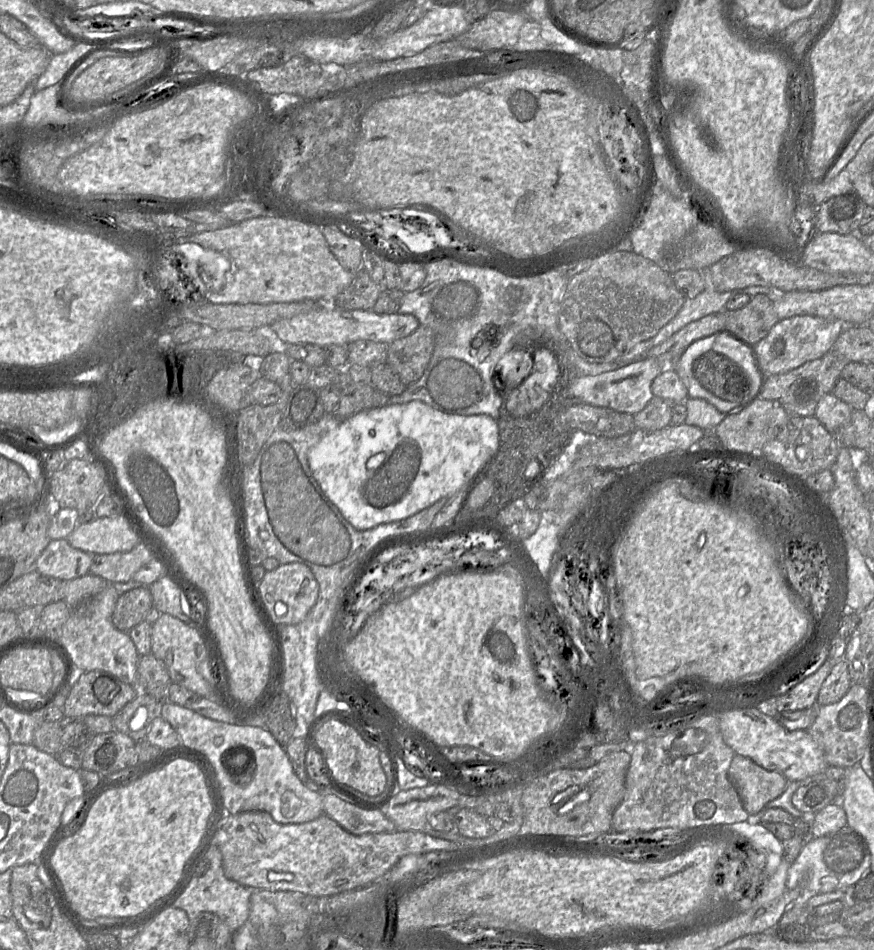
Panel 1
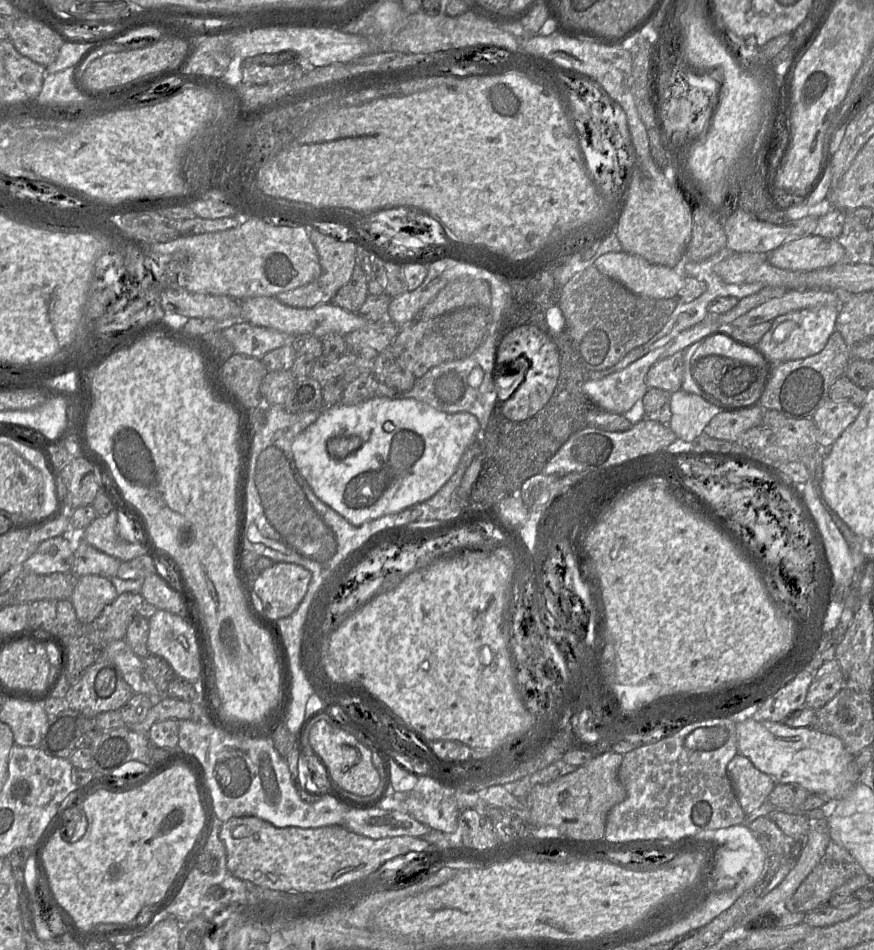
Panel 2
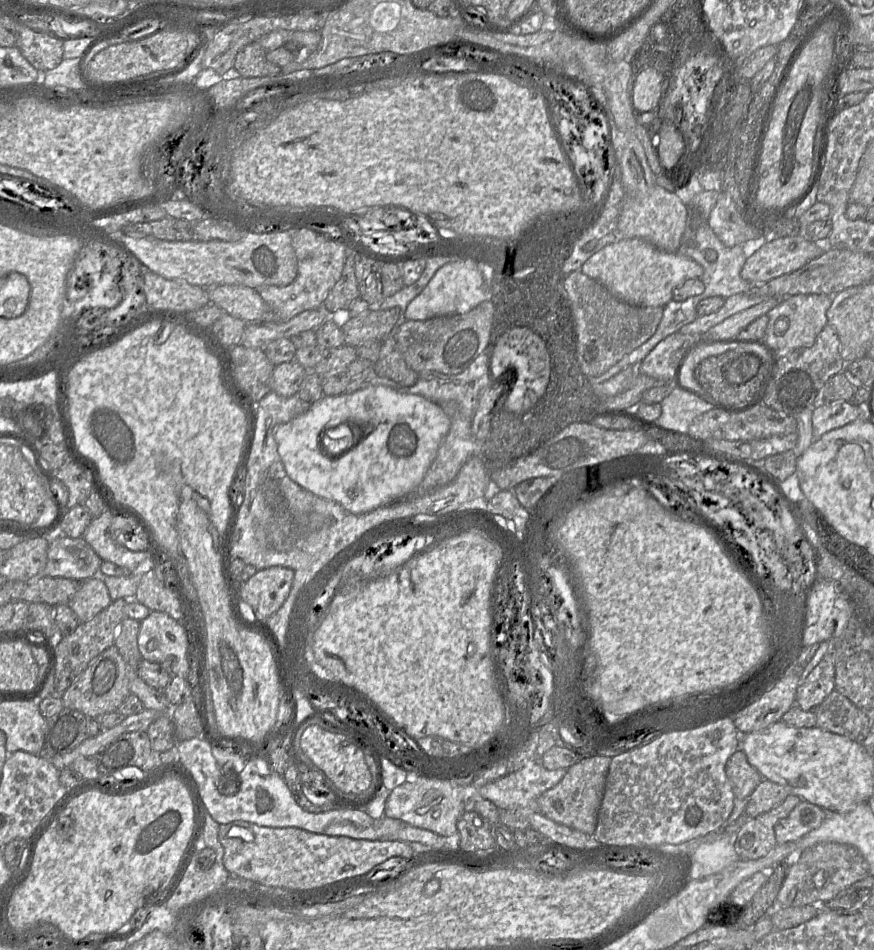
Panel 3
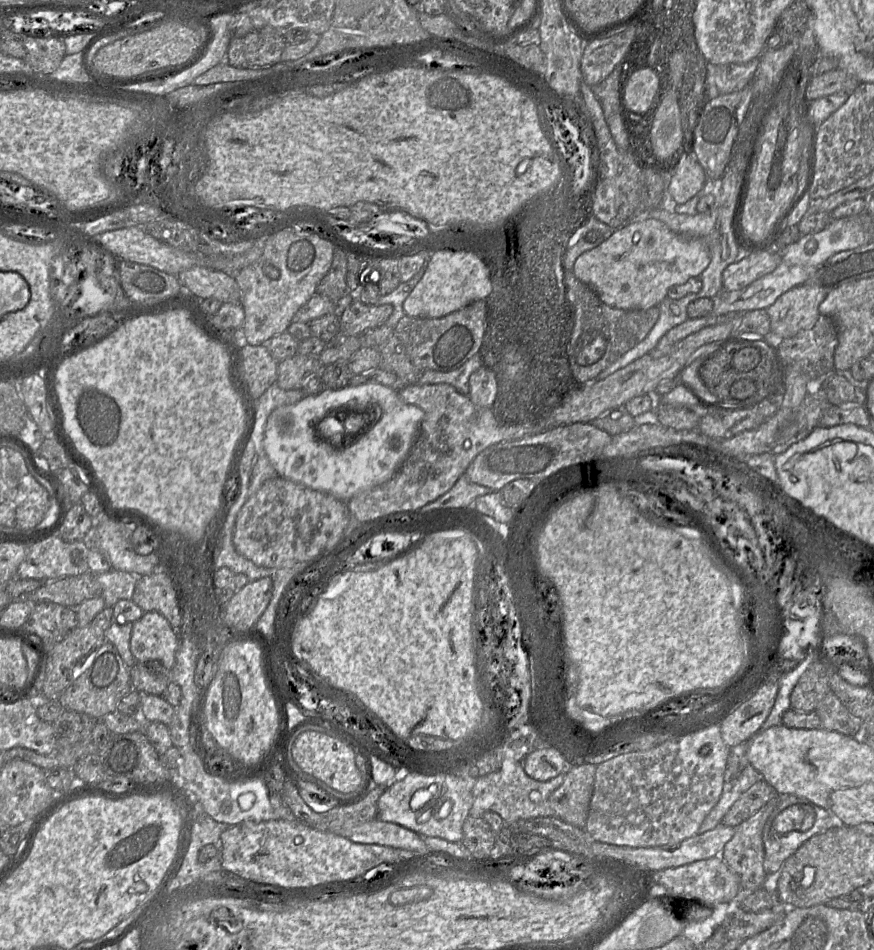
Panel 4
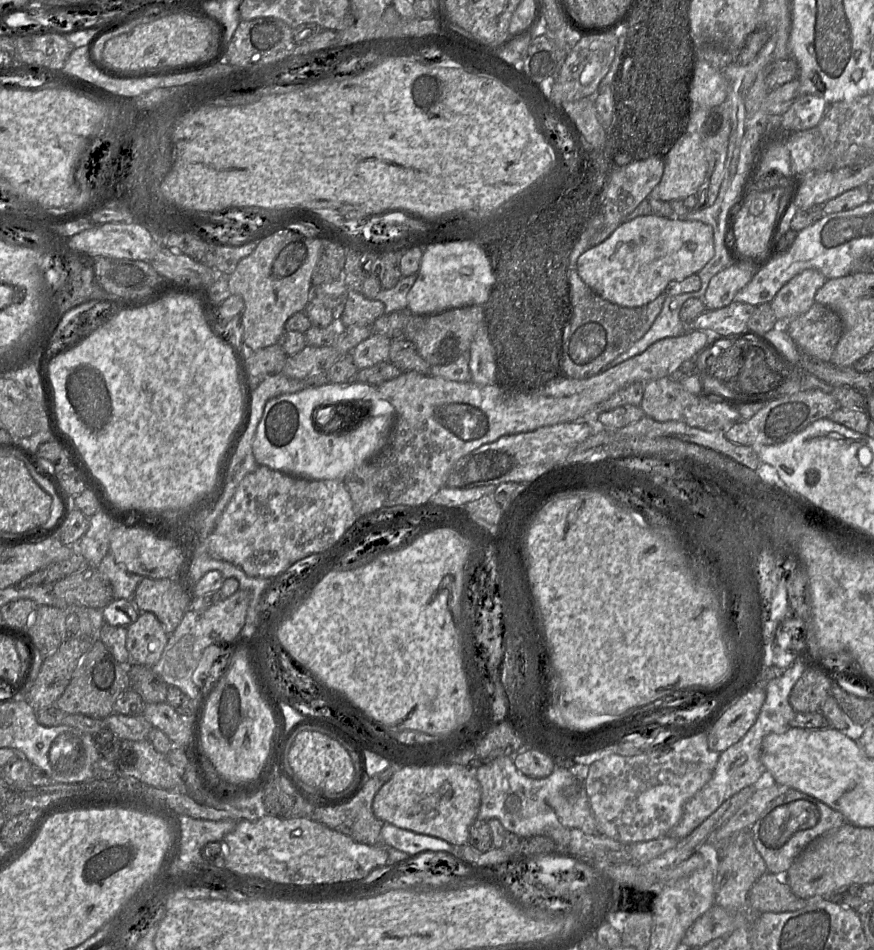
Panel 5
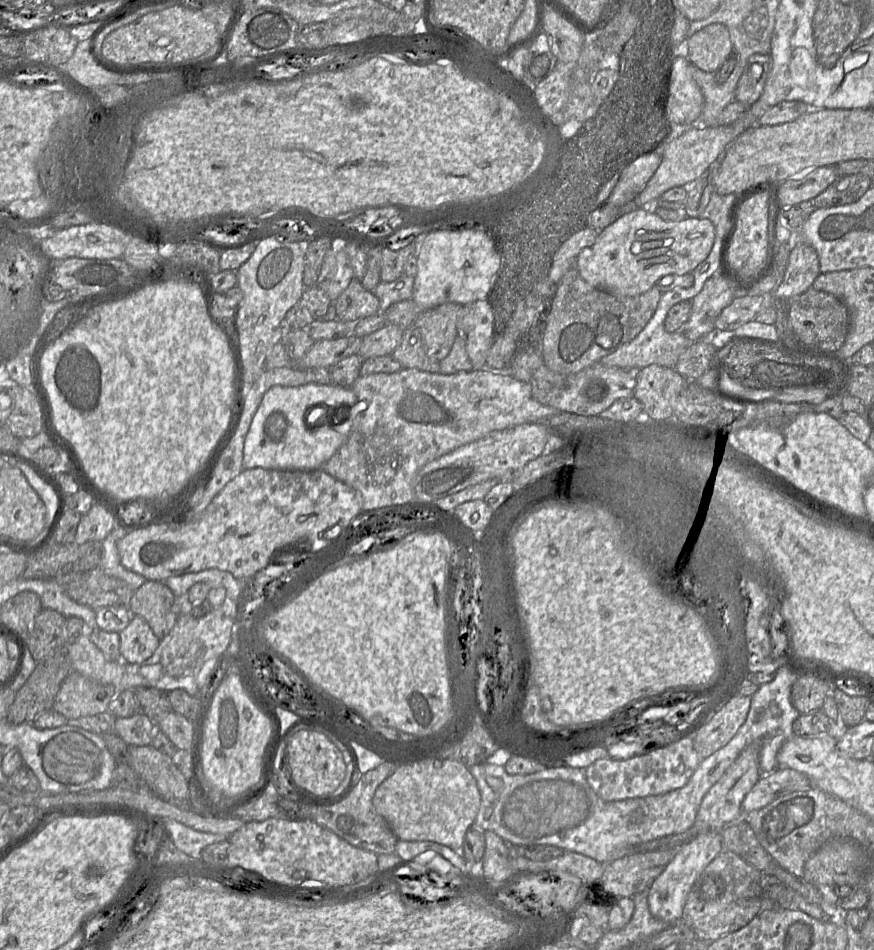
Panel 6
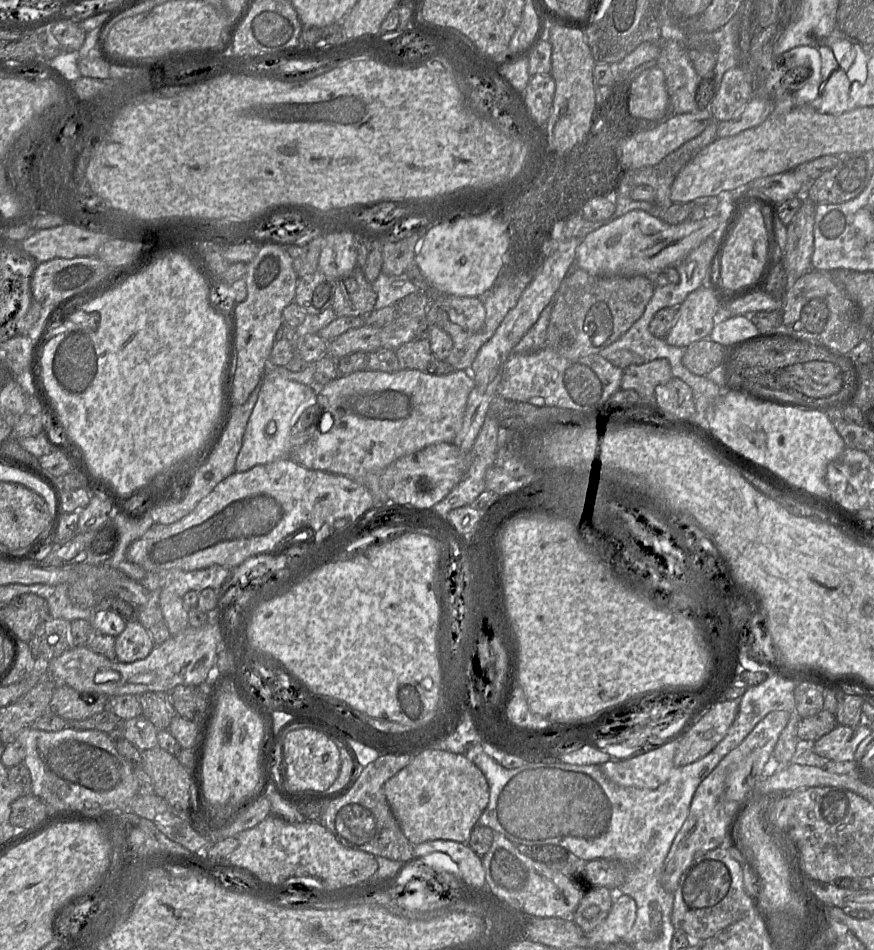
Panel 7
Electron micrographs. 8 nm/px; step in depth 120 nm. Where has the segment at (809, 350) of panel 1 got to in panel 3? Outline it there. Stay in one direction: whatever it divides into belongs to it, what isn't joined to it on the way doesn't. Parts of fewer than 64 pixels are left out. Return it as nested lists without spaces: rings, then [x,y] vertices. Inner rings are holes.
[[[798,294],[782,298],[768,313],[765,344],[779,357],[781,353],[811,347],[821,330],[827,325],[826,312],[832,297],[825,294]]]

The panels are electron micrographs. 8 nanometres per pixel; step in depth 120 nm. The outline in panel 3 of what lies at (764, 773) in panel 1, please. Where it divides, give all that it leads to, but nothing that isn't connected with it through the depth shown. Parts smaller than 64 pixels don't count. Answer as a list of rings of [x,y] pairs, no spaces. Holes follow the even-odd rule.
[[[742,749],[728,759],[725,771],[734,796],[739,800],[747,800],[763,780],[762,775],[749,764]]]

